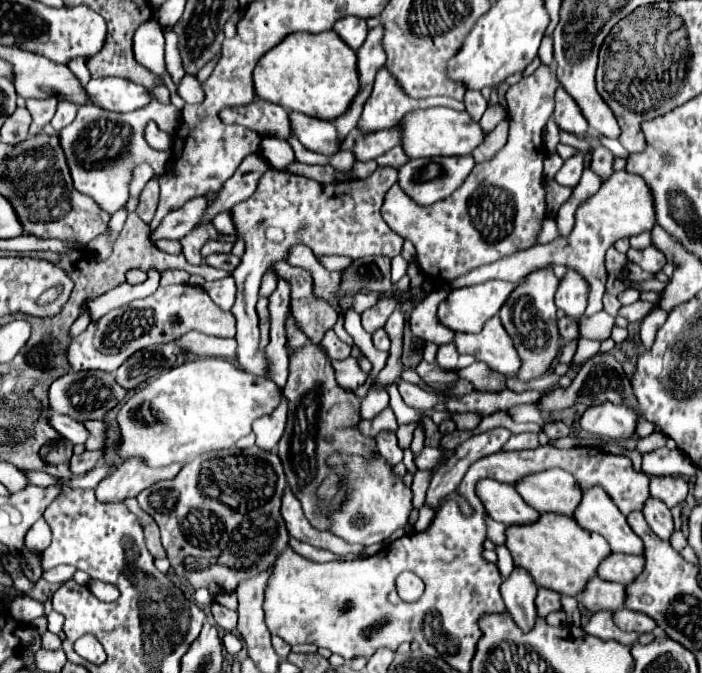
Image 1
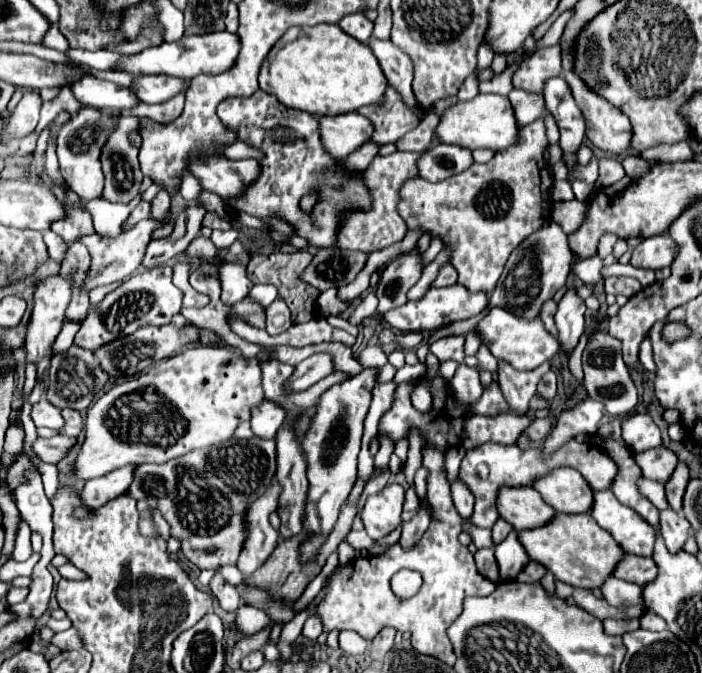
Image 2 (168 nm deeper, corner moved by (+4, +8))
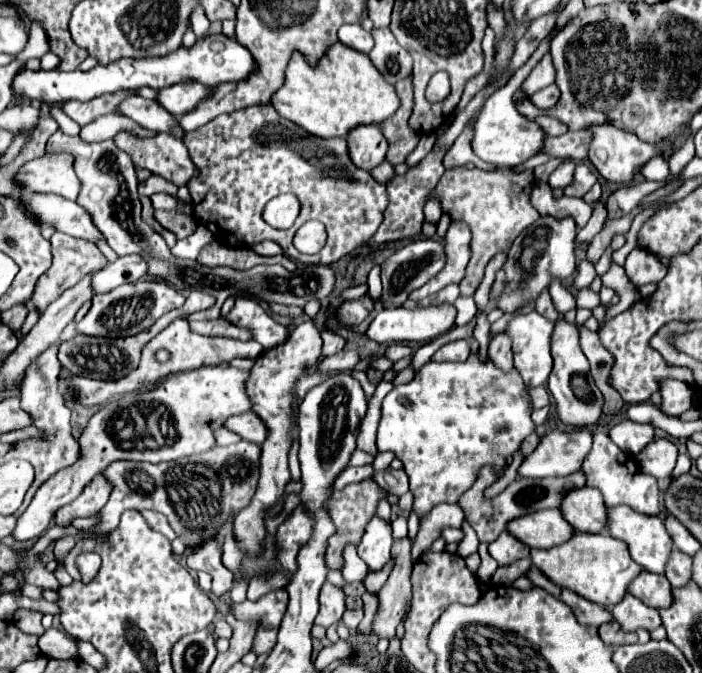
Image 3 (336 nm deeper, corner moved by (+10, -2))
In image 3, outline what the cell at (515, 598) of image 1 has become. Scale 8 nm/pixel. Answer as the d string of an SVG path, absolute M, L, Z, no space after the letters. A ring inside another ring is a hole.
M504 530L494 542L488 544L488 552L490 556L500 564L506 566L508 562L514 562L516 558L528 556L530 548L524 546L518 538L514 538L512 534L508 534L508 530Z

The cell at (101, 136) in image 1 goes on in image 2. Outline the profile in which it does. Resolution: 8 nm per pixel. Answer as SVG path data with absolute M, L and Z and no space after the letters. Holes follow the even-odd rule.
M84 106L80 108L66 124L58 130L58 162L60 162L60 174L64 176L66 184L82 198L82 200L94 200L102 198L104 190L104 174L102 174L102 162L100 152L102 146L108 140L108 134L114 132L120 120L120 110L110 108L94 108Z

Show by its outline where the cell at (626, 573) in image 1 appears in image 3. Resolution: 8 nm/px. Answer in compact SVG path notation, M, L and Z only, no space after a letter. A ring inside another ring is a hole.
M644 570L628 590L632 596L636 596L638 600L656 610L670 608L674 604L672 586L664 574L652 574Z

